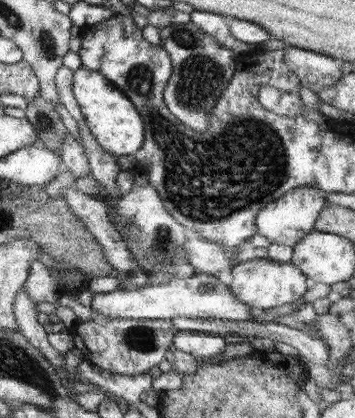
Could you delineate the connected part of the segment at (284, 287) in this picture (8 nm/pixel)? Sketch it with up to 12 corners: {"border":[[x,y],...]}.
{"border":[[252,259],[232,269],[238,301],[270,310],[302,299],[296,265]]}

